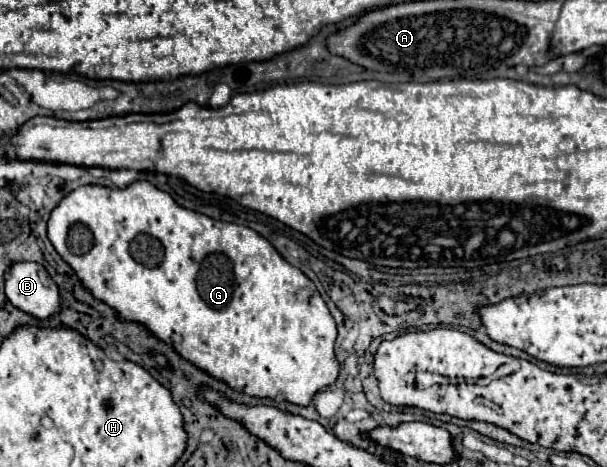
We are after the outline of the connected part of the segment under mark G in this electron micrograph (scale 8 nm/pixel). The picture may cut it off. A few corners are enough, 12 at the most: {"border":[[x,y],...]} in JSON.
{"border":[[149,181],[47,235],[81,285],[233,391],[339,377],[317,287]]}

